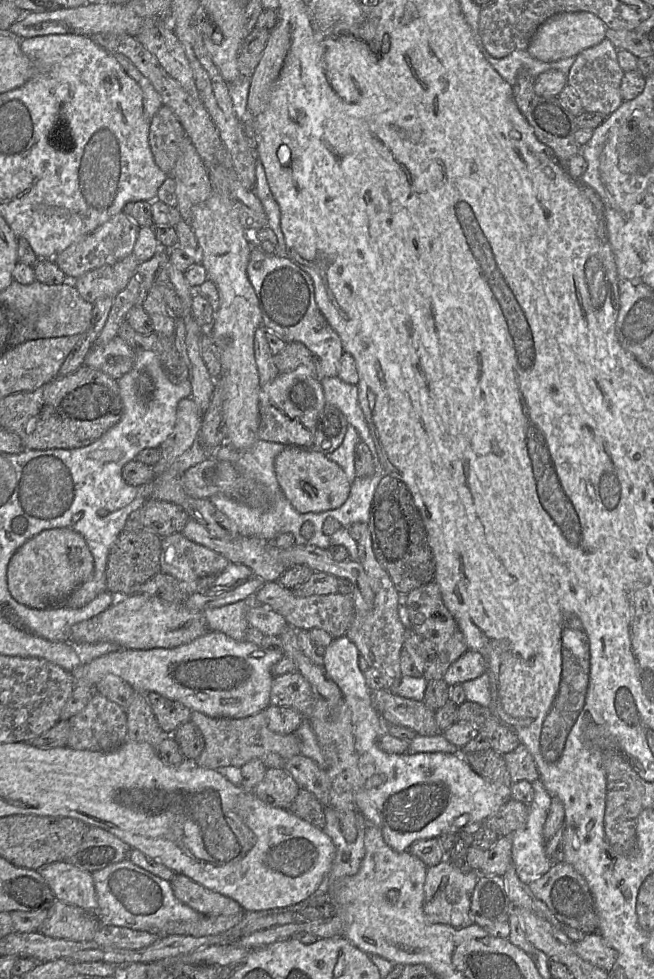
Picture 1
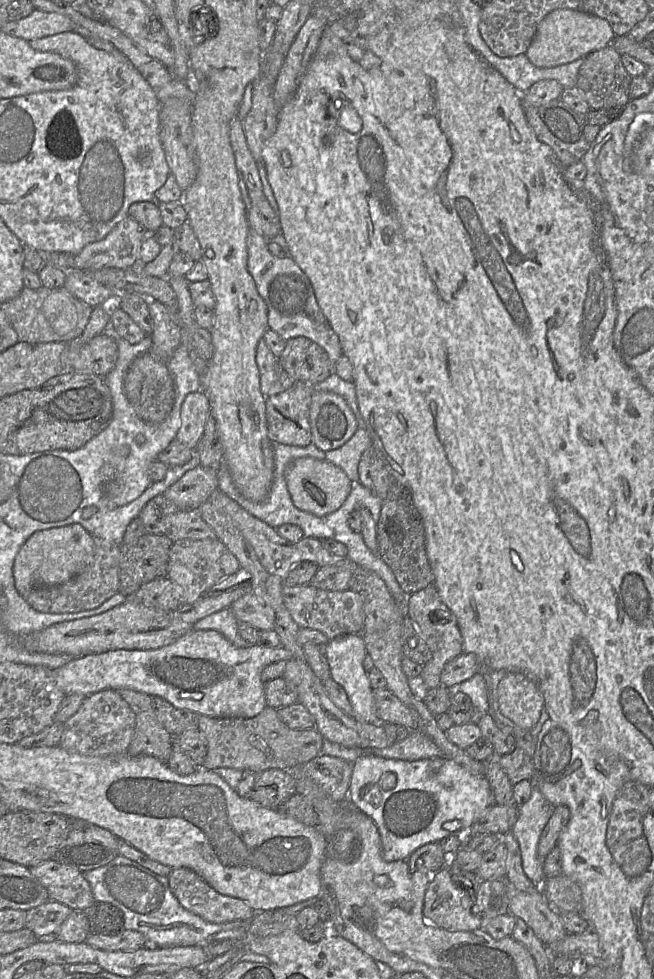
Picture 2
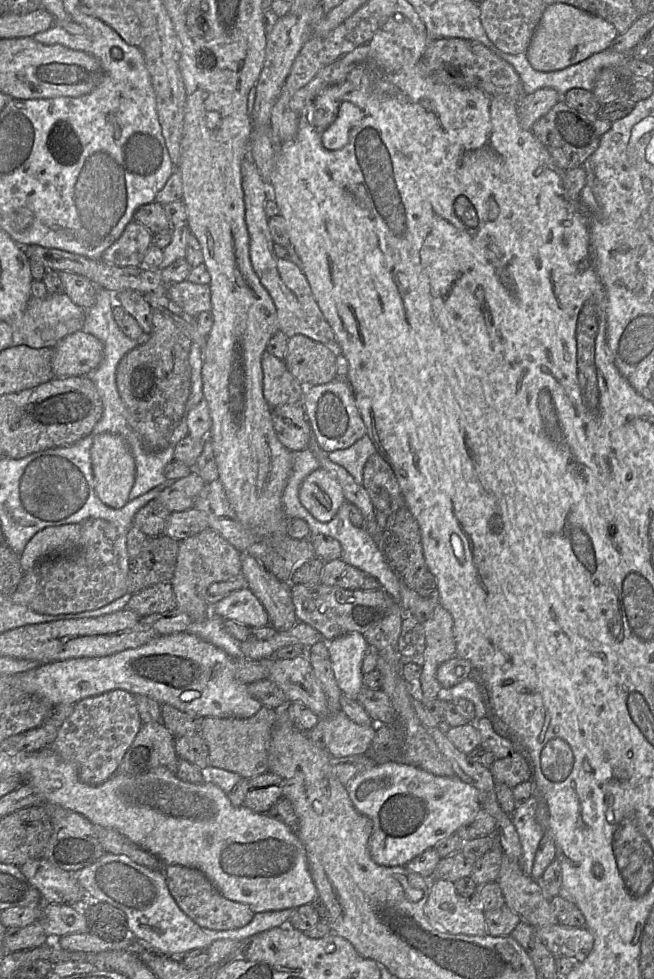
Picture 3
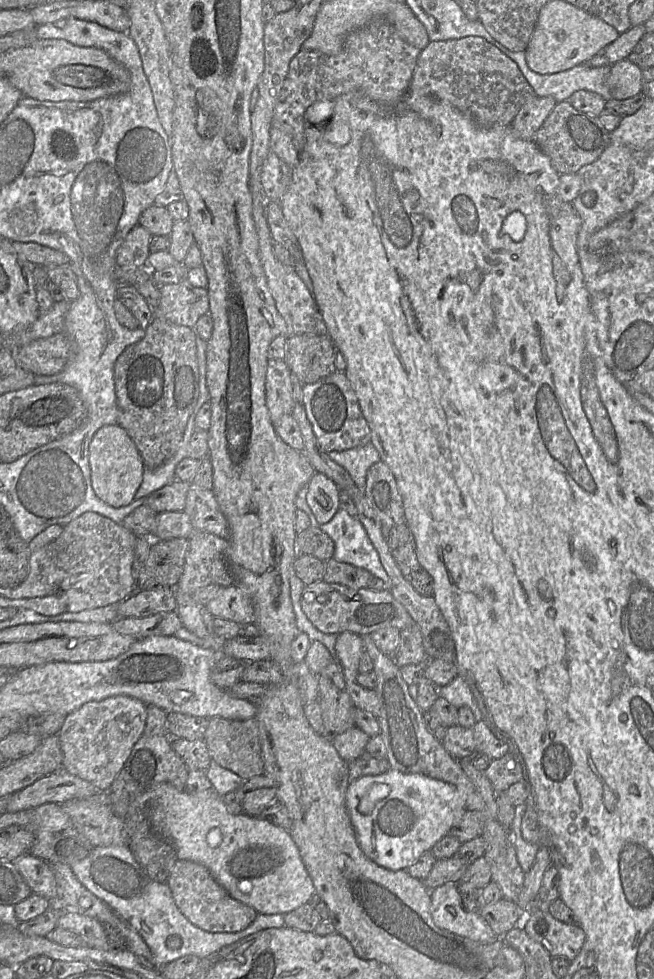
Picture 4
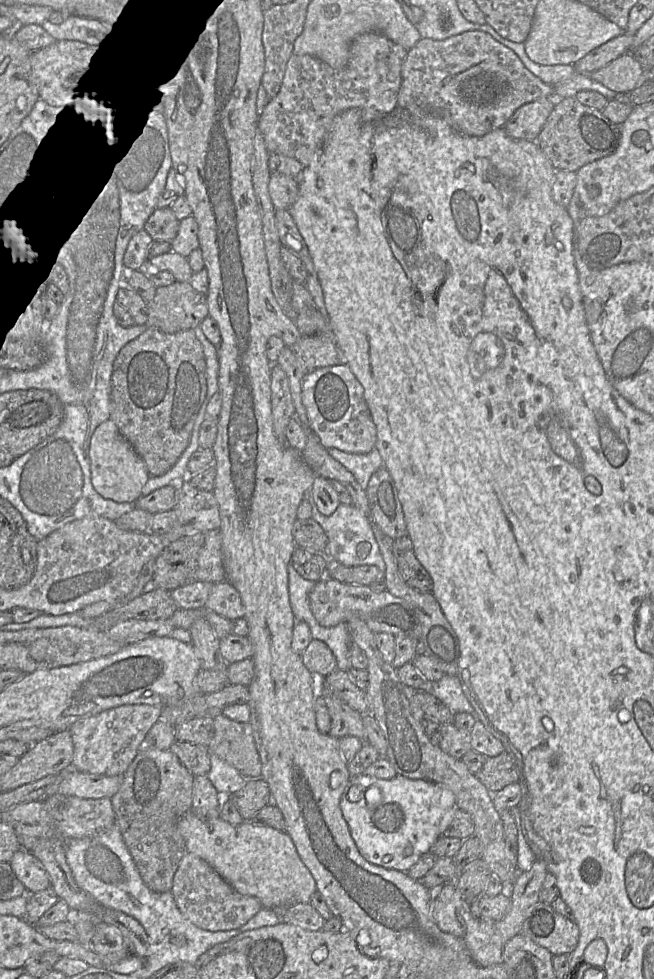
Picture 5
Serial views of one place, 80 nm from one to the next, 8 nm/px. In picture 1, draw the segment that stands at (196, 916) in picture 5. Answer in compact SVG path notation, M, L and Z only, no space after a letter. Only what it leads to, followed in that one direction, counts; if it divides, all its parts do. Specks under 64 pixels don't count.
M175 874L170 883L176 898L200 914L218 916L245 912L238 902L200 885L183 874Z

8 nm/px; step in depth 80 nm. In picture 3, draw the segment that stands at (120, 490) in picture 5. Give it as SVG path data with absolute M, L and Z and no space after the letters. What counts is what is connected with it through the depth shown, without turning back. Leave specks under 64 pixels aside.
M102 433L94 437L90 449L95 493L106 506L119 509L129 500L129 493L135 482L135 461L125 440L117 434Z

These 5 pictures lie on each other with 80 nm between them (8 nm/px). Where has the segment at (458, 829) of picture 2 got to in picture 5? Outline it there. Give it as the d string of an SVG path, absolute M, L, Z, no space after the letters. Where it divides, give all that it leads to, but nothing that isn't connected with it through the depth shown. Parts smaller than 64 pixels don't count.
M360 774L350 778L340 806L359 852L369 863L386 869L407 872L419 858L429 852L443 835L458 808L454 793L445 785L396 775L392 779L379 779Z

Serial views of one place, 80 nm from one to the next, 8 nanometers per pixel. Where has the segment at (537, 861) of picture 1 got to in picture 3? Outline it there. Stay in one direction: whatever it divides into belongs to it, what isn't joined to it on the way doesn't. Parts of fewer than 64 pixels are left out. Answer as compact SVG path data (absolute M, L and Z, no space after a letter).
M531 795L528 800L516 807L511 815L522 846L520 864L526 875L531 875L535 855L545 830L536 820L536 799Z

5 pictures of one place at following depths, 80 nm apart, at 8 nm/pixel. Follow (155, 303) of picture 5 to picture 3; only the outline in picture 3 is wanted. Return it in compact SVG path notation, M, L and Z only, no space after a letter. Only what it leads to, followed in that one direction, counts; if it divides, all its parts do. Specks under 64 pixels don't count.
M188 280L168 284L166 295L187 314L194 318L203 311L211 310L209 284L196 284Z

